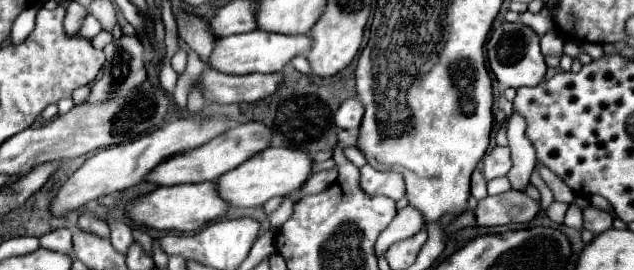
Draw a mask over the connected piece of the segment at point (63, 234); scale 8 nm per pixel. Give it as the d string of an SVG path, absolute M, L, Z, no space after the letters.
M61 227L61 229L55 229L55 231L39 237L39 243L45 249L55 249L59 253L71 253L71 249L73 249L71 237L73 237L73 233L65 227Z

